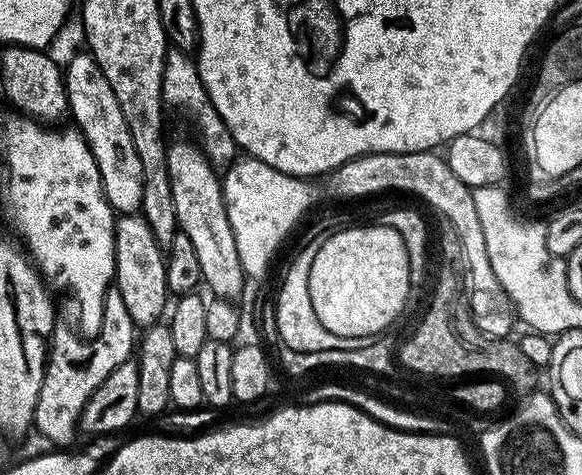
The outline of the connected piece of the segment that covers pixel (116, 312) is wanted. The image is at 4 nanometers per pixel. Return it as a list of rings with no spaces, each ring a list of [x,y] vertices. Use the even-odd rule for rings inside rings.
[[[110,289],[103,305],[101,328],[90,340],[84,340],[74,329],[63,324],[56,325],[54,334],[49,339],[47,355],[47,371],[41,384],[41,396],[37,396],[37,412],[34,429],[39,430],[43,438],[56,442],[56,447],[63,448],[77,435],[79,417],[93,392],[121,364],[132,357],[137,346],[137,327],[135,321],[125,309],[125,300],[121,300],[121,292]],[[79,338],[80,339],[79,339]],[[87,341],[87,342],[82,342]]]

